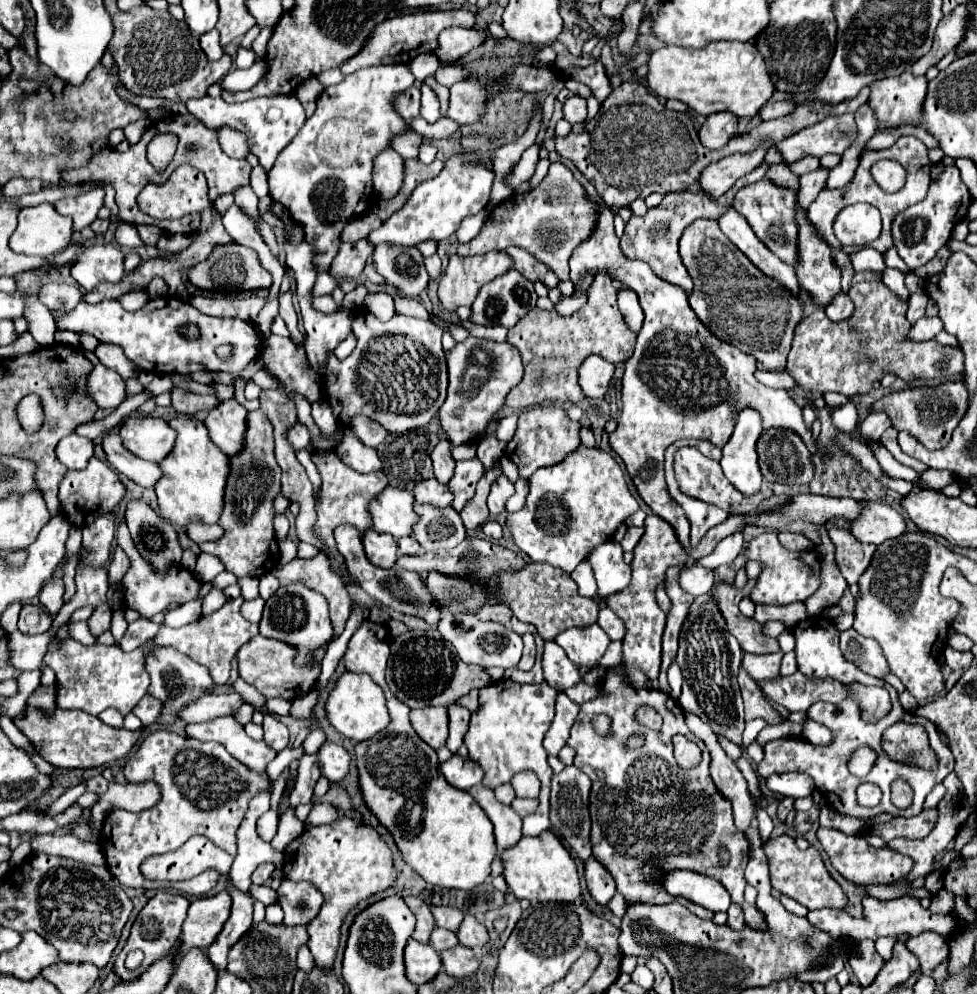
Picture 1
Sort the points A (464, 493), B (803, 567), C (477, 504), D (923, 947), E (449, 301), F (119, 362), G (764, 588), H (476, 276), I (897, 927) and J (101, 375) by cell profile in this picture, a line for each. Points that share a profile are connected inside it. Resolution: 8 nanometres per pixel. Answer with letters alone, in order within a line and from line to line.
A
B G
C
D
E H
F
I
J

